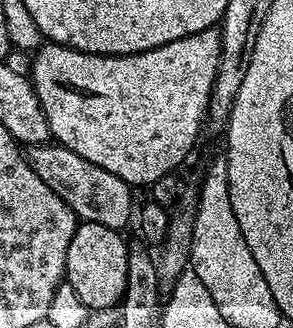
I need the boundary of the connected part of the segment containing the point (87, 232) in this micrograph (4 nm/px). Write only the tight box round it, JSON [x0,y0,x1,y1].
[65,223,129,310]

